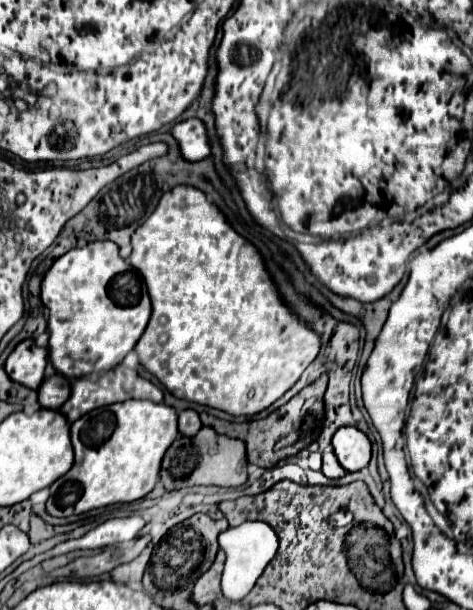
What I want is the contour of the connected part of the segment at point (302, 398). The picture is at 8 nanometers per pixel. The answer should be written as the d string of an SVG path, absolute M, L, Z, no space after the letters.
M321 374L313 384L305 386L295 398L291 398L285 406L277 408L275 412L271 412L267 418L263 420L251 420L251 422L223 422L219 418L213 418L209 414L201 414L201 422L205 426L215 428L217 434L229 436L229 438L237 438L245 442L247 448L247 460L249 464L257 464L261 468L271 468L275 466L279 460L291 456L293 452L297 454L299 450L303 450L309 442L313 442L323 426L323 394L327 388L327 374Z

